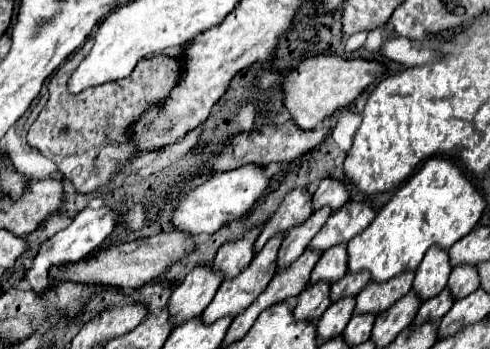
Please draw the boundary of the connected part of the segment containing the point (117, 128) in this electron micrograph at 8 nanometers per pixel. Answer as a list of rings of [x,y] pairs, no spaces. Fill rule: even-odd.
[[[87,40],[85,46],[69,58],[49,80],[49,100],[39,112],[37,120],[29,128],[27,142],[29,146],[41,150],[41,154],[53,160],[59,172],[69,178],[77,192],[89,194],[95,192],[123,172],[133,160],[141,154],[139,146],[133,140],[133,126],[147,110],[161,106],[171,90],[177,86],[183,72],[183,60],[171,56],[153,56],[143,58],[131,72],[131,76],[101,86],[87,88],[79,94],[71,94],[67,82],[79,62],[87,56],[93,40]]]

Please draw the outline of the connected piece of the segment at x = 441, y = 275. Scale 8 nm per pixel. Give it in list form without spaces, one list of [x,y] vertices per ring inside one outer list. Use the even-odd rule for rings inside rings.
[[[431,248],[423,258],[423,264],[415,270],[413,292],[421,302],[437,296],[447,286],[447,276],[451,274],[451,264],[447,252],[439,252],[439,248]]]

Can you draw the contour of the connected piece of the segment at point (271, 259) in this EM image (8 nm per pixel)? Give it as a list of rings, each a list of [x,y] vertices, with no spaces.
[[[273,236],[273,238],[265,244],[265,248],[253,258],[253,262],[251,262],[239,276],[235,276],[235,278],[231,278],[231,280],[223,280],[223,284],[219,286],[219,292],[215,294],[215,298],[211,300],[211,304],[205,308],[205,312],[201,314],[201,322],[203,322],[203,324],[213,324],[215,320],[219,320],[219,318],[223,318],[223,316],[235,318],[235,316],[243,314],[243,308],[247,308],[249,304],[253,304],[253,302],[257,300],[257,296],[265,290],[265,286],[269,284],[269,280],[271,280],[273,274],[275,274],[275,256],[277,256],[277,250],[279,250],[283,238],[285,238],[285,236]]]

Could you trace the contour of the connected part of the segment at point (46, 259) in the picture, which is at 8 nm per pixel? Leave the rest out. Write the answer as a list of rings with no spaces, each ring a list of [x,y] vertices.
[[[109,206],[83,208],[65,230],[57,232],[47,242],[43,242],[37,258],[33,260],[31,270],[27,270],[27,278],[29,278],[31,288],[39,294],[47,292],[49,290],[49,268],[51,266],[63,266],[63,262],[67,264],[67,262],[77,262],[77,260],[85,258],[89,252],[93,252],[113,232],[115,224],[117,224],[117,212],[111,212]]]

